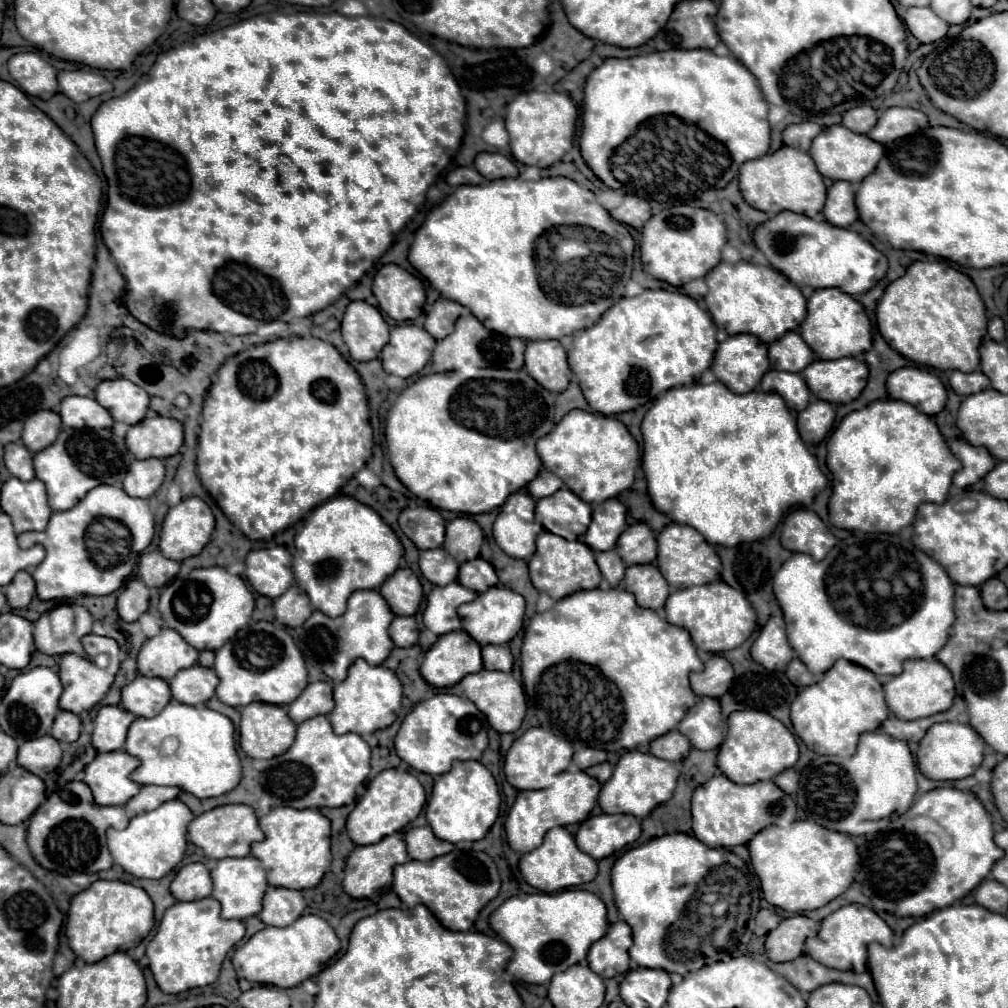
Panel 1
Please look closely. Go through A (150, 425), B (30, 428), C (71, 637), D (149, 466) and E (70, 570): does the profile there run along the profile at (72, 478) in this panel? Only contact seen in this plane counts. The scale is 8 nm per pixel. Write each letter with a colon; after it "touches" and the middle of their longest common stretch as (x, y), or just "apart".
A: touches (128, 449)
B: touches (50, 443)
C: apart
D: touches (125, 472)
E: touches (76, 503)

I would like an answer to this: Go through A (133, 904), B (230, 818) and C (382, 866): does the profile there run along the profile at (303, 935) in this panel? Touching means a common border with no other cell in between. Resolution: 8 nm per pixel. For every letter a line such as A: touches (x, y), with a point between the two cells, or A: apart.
A: apart
B: apart
C: apart

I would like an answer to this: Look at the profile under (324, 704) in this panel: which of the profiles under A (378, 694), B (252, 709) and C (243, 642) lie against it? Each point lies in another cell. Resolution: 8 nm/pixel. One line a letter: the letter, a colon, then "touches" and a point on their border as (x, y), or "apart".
A: touches (332, 698)
B: touches (289, 716)
C: touches (299, 694)

